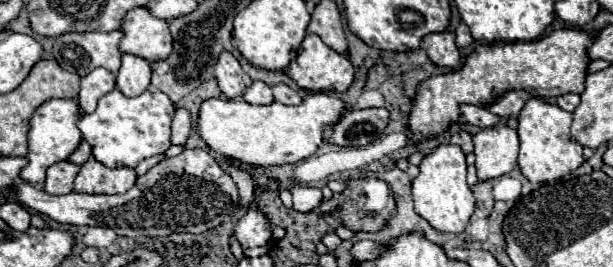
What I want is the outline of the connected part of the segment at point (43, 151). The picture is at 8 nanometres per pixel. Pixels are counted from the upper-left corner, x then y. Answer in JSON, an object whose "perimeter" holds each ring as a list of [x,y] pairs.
{"perimeter":[[[59,98],[59,100],[47,100],[43,102],[31,116],[29,120],[29,154],[27,160],[29,164],[21,170],[21,178],[33,186],[43,186],[45,182],[45,172],[51,164],[57,164],[61,160],[67,160],[71,156],[71,152],[79,146],[81,142],[81,132],[77,128],[77,120],[79,120],[79,106],[75,100],[69,98]]]}

